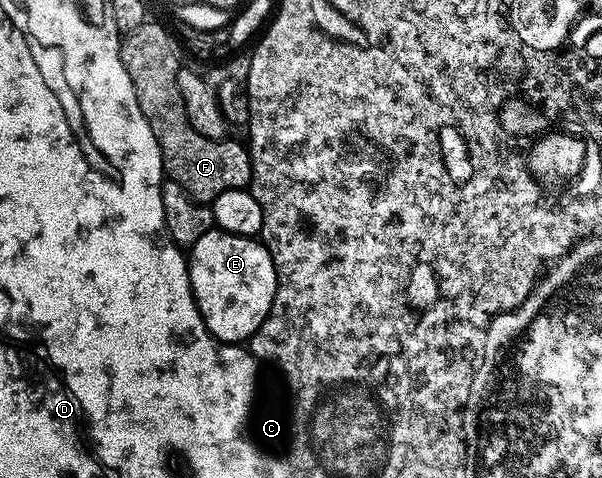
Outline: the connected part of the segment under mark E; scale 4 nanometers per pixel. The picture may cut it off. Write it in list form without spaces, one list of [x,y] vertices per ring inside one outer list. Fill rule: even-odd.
[[[211,230],[188,249],[188,267],[194,301],[215,340],[237,345],[249,341],[268,318],[278,285],[276,266],[265,244],[248,236]]]

